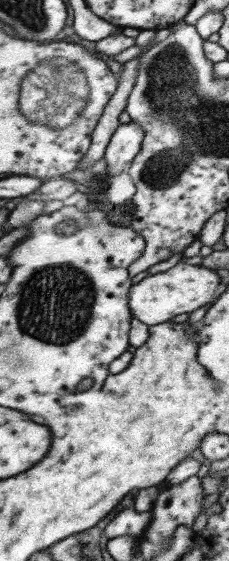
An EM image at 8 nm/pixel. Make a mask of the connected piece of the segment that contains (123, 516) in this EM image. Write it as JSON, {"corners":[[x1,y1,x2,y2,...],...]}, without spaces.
{"corners":[[130,505,124,510,119,510,116,517,112,518,112,521,103,529,102,534,107,539,124,535,140,538,148,523,150,523,150,512,136,512,133,505]]}

